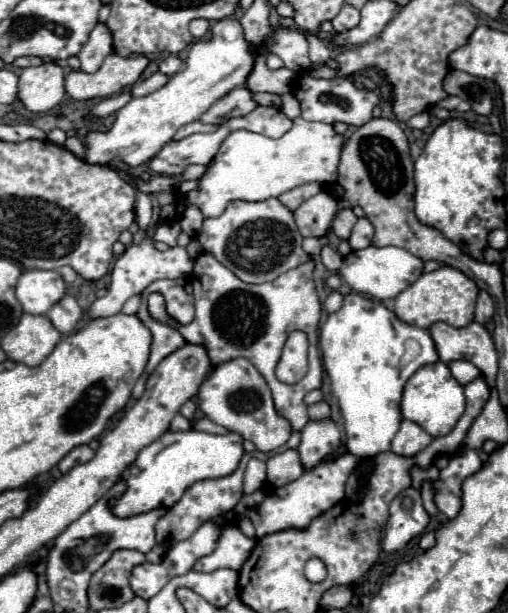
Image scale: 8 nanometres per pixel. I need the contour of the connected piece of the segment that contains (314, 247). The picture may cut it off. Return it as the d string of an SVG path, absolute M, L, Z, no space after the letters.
M304 238L302 248L304 248L310 256L318 256L324 244L328 244L328 240L326 240L326 238Z

